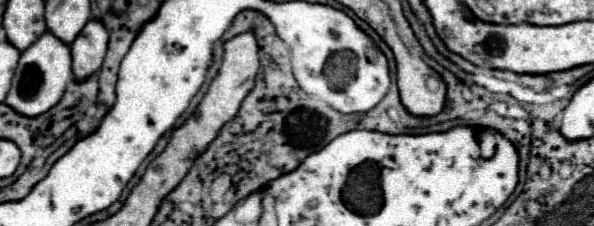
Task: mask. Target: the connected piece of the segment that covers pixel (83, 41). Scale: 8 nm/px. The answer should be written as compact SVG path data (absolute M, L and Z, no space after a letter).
M96 19L86 23L78 39L72 43L74 79L86 79L86 75L94 75L100 71L106 55L106 45L108 45L108 35L104 25Z

